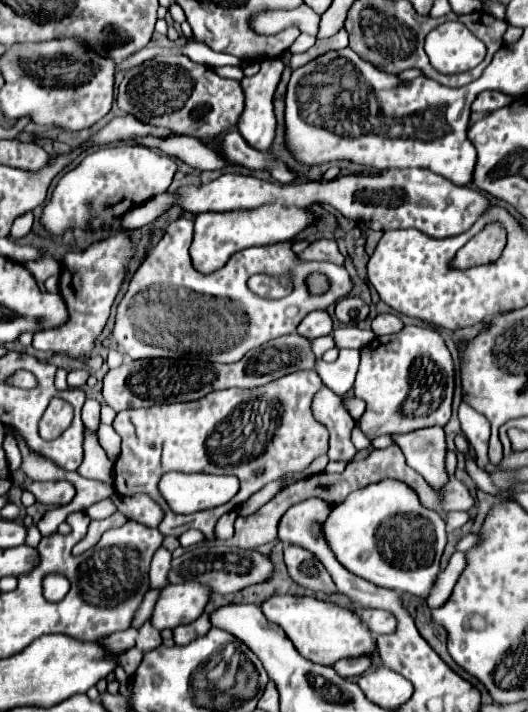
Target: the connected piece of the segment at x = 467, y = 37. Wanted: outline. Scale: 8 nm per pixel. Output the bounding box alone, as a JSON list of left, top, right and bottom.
[425,22,485,74]

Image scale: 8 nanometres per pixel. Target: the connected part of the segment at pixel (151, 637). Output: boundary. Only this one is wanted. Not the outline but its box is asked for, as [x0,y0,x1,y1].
[137,620,161,652]

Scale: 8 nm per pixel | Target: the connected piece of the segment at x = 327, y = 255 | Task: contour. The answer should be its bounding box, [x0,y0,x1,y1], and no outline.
[299,240,345,266]

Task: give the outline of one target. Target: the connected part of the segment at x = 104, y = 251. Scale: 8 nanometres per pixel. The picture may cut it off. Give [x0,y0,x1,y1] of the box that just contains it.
[33,230,137,360]

